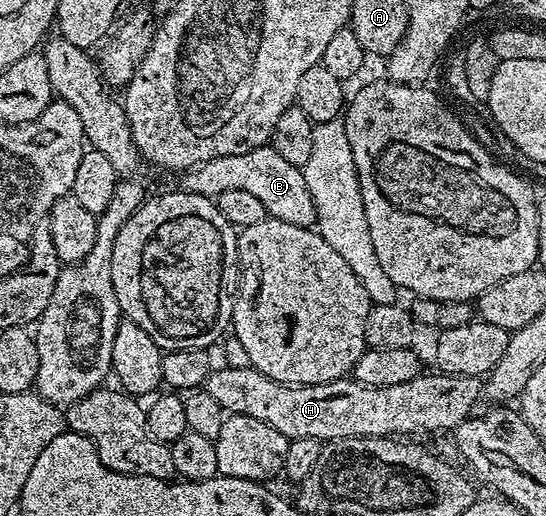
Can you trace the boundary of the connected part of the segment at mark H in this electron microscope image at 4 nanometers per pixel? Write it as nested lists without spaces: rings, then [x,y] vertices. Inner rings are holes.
[[[227,367],[213,368],[211,375],[204,380],[203,392],[209,393],[218,403],[222,403],[225,414],[236,414],[238,416],[250,416],[252,419],[258,419],[262,423],[268,423],[270,427],[280,431],[282,435],[289,439],[318,439],[321,443],[337,441],[338,439],[346,439],[347,437],[396,437],[397,435],[412,435],[408,433],[436,433],[439,429],[455,430],[473,412],[472,409],[476,405],[476,400],[482,397],[482,381],[479,377],[451,377],[448,373],[437,372],[436,377],[427,377],[421,375],[410,379],[410,383],[398,383],[395,387],[366,387],[362,383],[358,383],[355,379],[341,379],[339,381],[331,381],[330,383],[322,383],[321,385],[283,385],[274,379],[270,379],[266,375],[262,375],[251,367],[246,369],[230,369]]]

